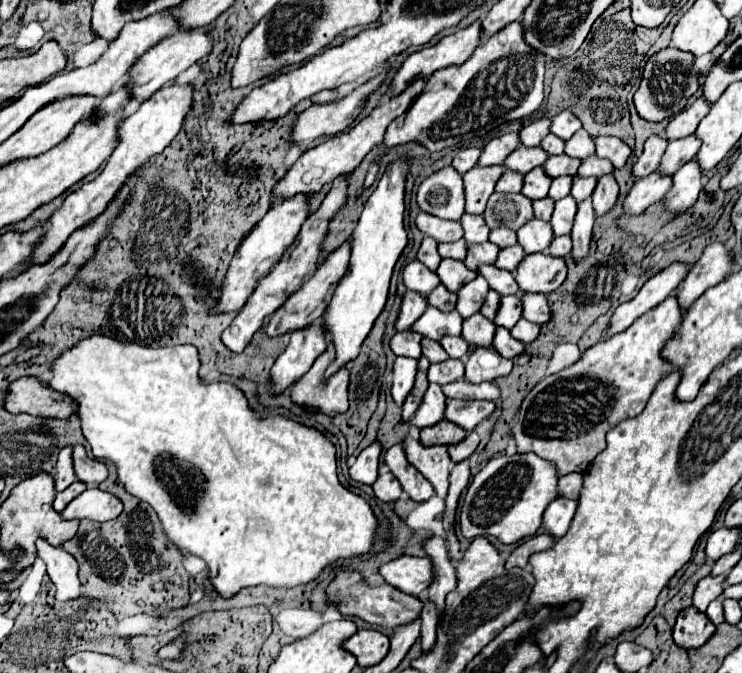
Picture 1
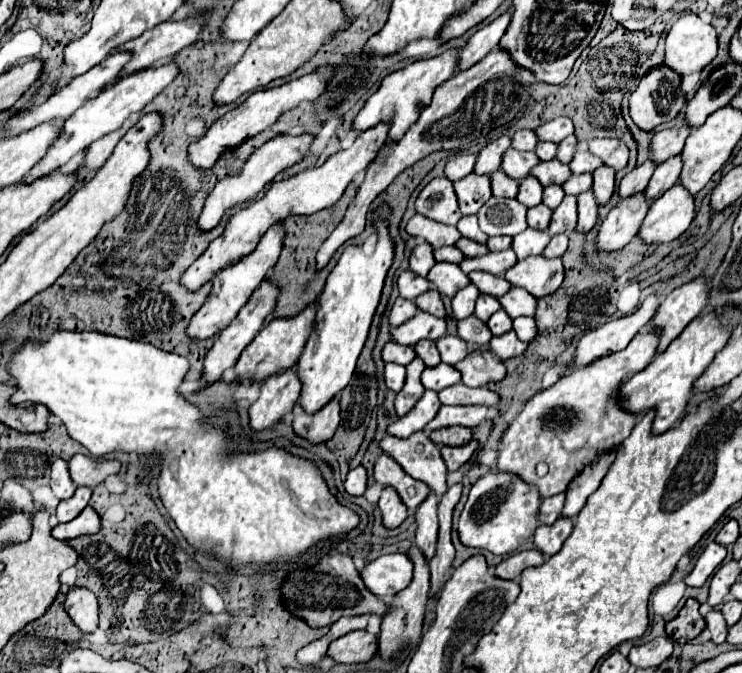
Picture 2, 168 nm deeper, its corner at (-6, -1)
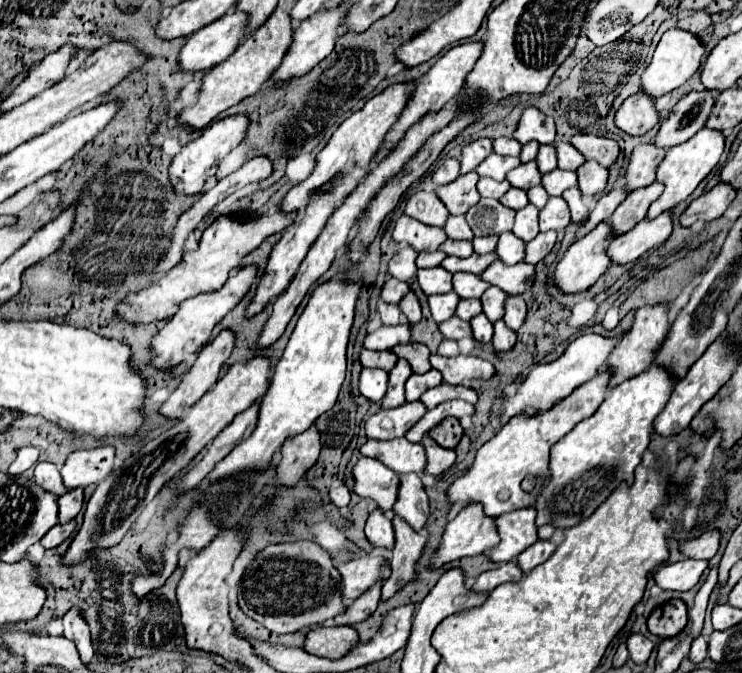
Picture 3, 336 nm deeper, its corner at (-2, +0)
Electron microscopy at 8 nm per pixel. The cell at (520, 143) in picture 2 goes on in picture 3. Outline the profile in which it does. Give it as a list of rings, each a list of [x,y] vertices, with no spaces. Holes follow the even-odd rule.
[[[496,138],[494,140],[494,152],[502,156],[520,156],[522,144],[516,142],[516,138]]]

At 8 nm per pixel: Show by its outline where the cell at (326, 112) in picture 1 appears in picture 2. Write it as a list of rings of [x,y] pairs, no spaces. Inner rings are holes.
[[[278,135],[274,137],[272,141],[268,141],[266,145],[262,145],[260,149],[256,149],[256,153],[252,153],[252,157],[248,157],[248,161],[244,163],[244,167],[232,175],[232,177],[226,177],[224,181],[218,181],[216,187],[212,189],[212,193],[206,197],[206,203],[204,203],[204,209],[198,217],[198,229],[200,231],[210,231],[218,225],[218,221],[222,219],[224,211],[238,205],[238,203],[246,203],[246,201],[252,201],[256,197],[256,193],[260,193],[264,189],[266,183],[270,183],[280,171],[292,167],[294,163],[298,163],[304,153],[308,151],[310,143],[314,141],[312,135]]]

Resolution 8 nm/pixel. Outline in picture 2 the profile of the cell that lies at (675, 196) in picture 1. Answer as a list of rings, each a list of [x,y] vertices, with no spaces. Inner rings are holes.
[[[674,185],[652,203],[652,209],[638,229],[638,237],[648,245],[670,243],[690,227],[694,215],[694,197],[688,197],[680,185]]]

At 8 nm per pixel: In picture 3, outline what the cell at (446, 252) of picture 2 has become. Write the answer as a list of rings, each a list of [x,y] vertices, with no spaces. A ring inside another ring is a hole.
[[[436,250],[436,252],[420,252],[418,258],[416,258],[416,264],[418,264],[418,268],[434,268],[434,266],[440,266],[444,258],[446,258],[446,254],[440,252],[440,250]]]

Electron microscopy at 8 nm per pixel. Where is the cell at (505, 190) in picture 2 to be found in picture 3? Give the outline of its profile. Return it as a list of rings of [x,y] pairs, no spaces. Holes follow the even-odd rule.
[[[480,178],[478,180],[478,192],[480,192],[480,196],[488,196],[488,198],[500,198],[500,196],[504,196],[506,192],[510,190],[510,184],[508,184],[508,180],[504,180],[504,182],[496,182],[496,180],[492,180],[492,178]]]

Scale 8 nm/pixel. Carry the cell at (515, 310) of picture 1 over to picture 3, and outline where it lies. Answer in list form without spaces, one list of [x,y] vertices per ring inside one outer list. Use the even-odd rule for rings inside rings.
[[[478,314],[478,316],[474,316],[472,320],[470,320],[470,324],[472,324],[472,332],[474,332],[474,338],[478,340],[478,342],[490,342],[492,340],[492,328],[494,328],[494,324],[484,316],[484,314]]]

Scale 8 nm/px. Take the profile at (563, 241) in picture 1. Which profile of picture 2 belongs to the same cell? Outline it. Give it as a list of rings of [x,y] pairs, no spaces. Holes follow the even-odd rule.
[[[562,233],[562,235],[554,235],[552,239],[550,239],[550,243],[546,245],[546,249],[544,249],[544,257],[548,257],[548,259],[552,259],[552,257],[562,257],[564,255],[564,251],[566,251],[566,247],[568,247],[568,237]]]

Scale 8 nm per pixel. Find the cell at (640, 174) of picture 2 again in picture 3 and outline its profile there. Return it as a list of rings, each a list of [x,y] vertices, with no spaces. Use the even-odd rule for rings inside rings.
[[[618,186],[618,188],[610,190],[608,194],[604,194],[604,196],[598,200],[596,208],[590,212],[586,224],[578,230],[578,238],[582,238],[584,234],[588,234],[588,232],[590,232],[592,228],[596,228],[596,224],[600,224],[602,220],[608,220],[608,216],[612,216],[612,212],[624,202],[626,196],[628,196],[628,192],[624,192],[624,186]]]

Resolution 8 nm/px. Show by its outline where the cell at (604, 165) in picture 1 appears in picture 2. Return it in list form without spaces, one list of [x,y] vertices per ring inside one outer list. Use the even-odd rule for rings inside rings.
[[[578,141],[576,153],[572,161],[568,163],[570,171],[572,173],[592,173],[592,169],[598,169],[600,165],[602,161],[589,152],[587,141]]]

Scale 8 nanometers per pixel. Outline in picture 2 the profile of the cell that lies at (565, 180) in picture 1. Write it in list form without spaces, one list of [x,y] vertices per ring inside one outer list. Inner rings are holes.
[[[560,185],[544,187],[544,193],[542,193],[542,203],[544,205],[548,205],[550,209],[556,209],[562,199],[564,199],[564,191],[560,189]]]

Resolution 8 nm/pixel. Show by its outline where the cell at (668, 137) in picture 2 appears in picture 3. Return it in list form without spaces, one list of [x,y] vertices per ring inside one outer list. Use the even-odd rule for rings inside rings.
[[[654,142],[640,144],[632,150],[628,172],[626,172],[626,188],[636,190],[642,186],[648,186],[656,180],[656,168],[660,166],[660,160],[664,160],[666,150],[656,148]]]

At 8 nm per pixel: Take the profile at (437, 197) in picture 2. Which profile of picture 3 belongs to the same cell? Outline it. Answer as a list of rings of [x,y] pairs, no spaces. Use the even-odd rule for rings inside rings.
[[[420,190],[416,194],[412,194],[406,202],[406,210],[404,210],[410,218],[420,220],[422,224],[428,226],[444,226],[444,220],[448,220],[450,212],[448,208],[444,208],[444,202],[436,196],[434,190],[426,192]]]

